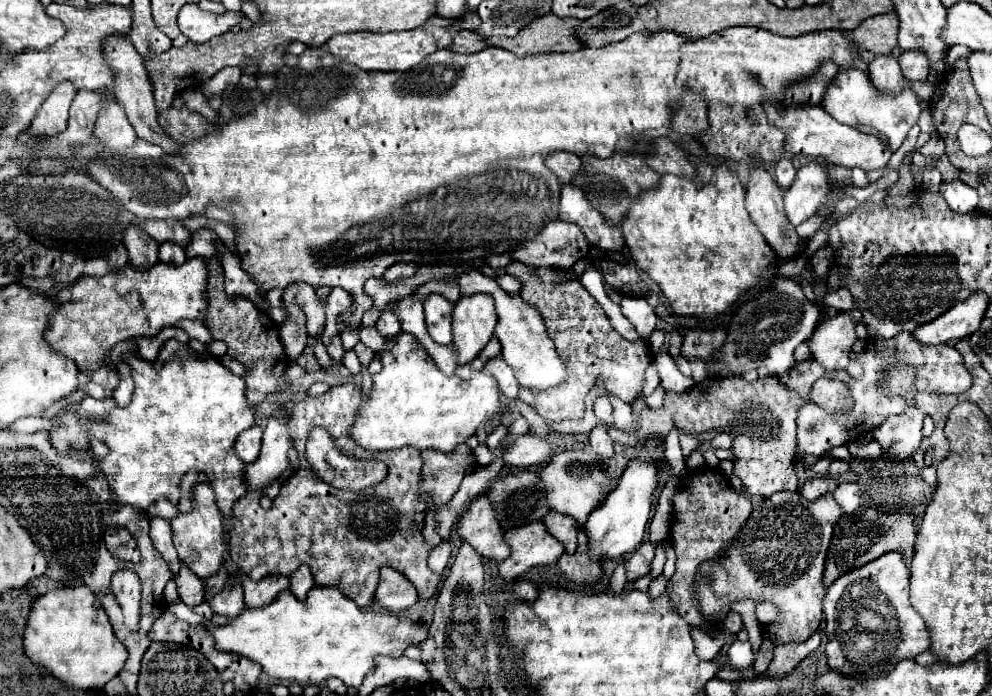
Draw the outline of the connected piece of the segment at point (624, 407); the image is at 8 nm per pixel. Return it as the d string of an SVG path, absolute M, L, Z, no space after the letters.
M608 396L610 404L614 406L614 426L618 430L626 430L626 432L632 432L632 434L638 434L640 432L640 422L632 416L632 410L630 410L630 404L622 402L620 398L616 396Z

